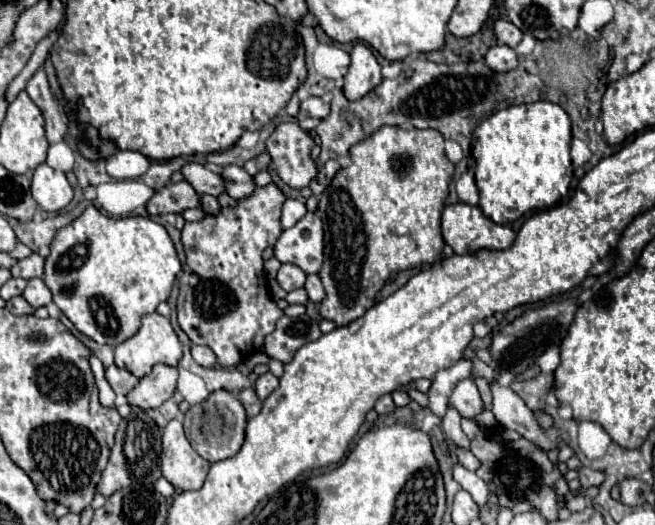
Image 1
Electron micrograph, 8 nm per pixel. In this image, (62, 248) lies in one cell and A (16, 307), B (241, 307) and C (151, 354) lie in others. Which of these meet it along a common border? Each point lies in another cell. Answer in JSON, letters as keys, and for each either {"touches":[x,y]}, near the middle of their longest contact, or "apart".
{"A":"apart","B":{"touches":[179,275]},"C":{"touches":[138,329]}}

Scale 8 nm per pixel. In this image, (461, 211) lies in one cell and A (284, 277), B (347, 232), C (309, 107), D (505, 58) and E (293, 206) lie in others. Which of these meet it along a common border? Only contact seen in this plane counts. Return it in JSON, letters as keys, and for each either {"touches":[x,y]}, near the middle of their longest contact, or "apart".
{"A":"apart","B":{"touches":[440,229]},"C":"apart","D":"apart","E":"apart"}

